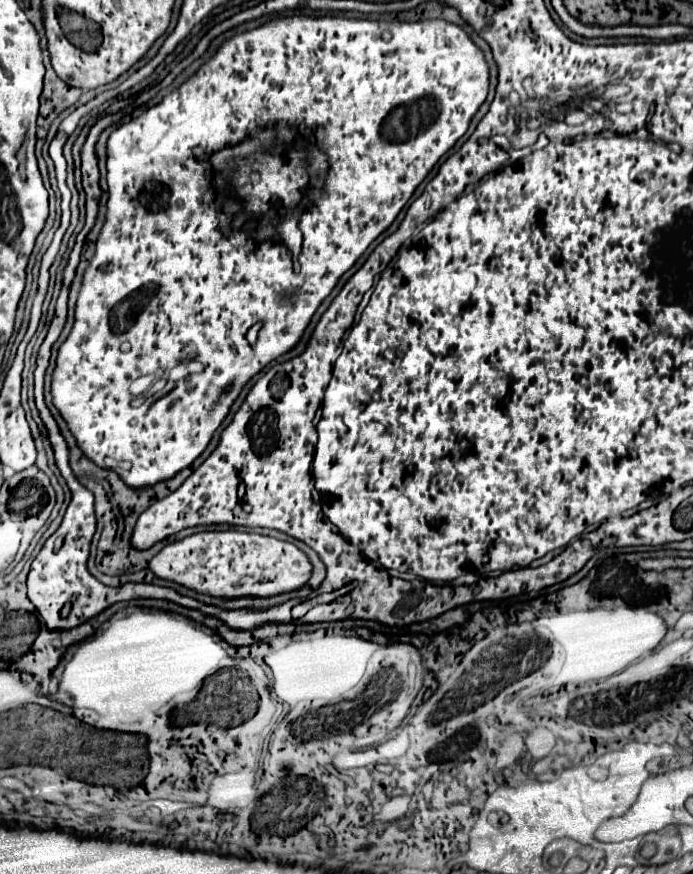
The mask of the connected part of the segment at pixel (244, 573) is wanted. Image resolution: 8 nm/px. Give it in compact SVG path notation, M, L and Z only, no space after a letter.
M233 529L201 531L181 541L173 541L149 561L149 569L161 579L175 581L213 597L269 597L299 589L311 577L311 563L307 555L293 543Z

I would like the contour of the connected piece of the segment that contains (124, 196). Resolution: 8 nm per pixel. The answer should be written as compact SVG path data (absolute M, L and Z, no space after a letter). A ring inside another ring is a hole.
M295 15L295 17L281 17L281 19L275 19L275 21L269 21L269 23L265 23L265 25L263 25L263 27L259 27L259 29L253 29L253 31L247 31L247 33L243 33L243 35L237 35L237 37L233 37L233 39L227 39L227 41L225 41L225 43L223 43L223 45L221 45L221 47L219 47L219 51L217 51L217 53L215 53L215 55L213 55L213 57L211 57L211 59L209 59L209 61L207 61L207 63L203 63L203 65L201 65L201 67L199 67L199 71L197 71L197 73L195 73L195 75L193 75L193 77L189 77L189 79L187 79L187 81L185 81L185 83L183 83L183 85L181 85L181 87L177 87L177 89L175 89L175 91L173 91L173 93L169 93L169 95L167 95L167 97L165 97L165 99L163 99L163 101L161 101L161 103L159 103L159 105L155 105L155 107L151 107L151 109L149 109L149 111L145 111L145 113L143 113L143 115L139 115L139 117L137 117L137 119L133 119L133 121L129 121L129 123L125 123L125 125L121 125L121 127L119 127L119 129L115 129L115 131L113 131L113 133L111 133L111 137L109 137L109 141L107 141L107 185L109 185L109 201L107 201L107 219L105 219L105 225L103 225L103 229L101 229L101 233L99 233L99 239L97 239L97 245L95 245L95 255L93 255L93 259L91 259L91 263L89 263L89 267L87 267L87 271L85 271L85 277L83 277L83 287L81 287L81 293L79 293L79 299L77 299L77 309L75 309L75 325L73 325L73 329L71 329L71 333L69 333L69 337L67 337L67 339L65 339L65 343L63 343L63 345L61 345L61 347L59 347L59 355L57 355L57 365L55 365L55 371L53 371L53 383L51 383L51 393L53 393L53 405L55 405L55 407L57 407L57 409L59 409L59 411L61 411L61 415L63 415L63 419L65 419L65 421L67 421L67 425L69 425L69 429L71 429L71 433L73 433L73 435L75 435L75 439L77 439L77 445L79 445L79 447L81 447L81 451L83 451L83 453L85 453L85 455L87 455L87 457L89 457L89 459L91 459L91 461L93 461L93 463L97 463L97 465L99 465L99 467L109 467L109 469L113 469L113 471L117 471L117 473L119 473L119 475L121 475L121 477L123 477L123 481L125 481L125 483L127 483L127 485L129 485L129 487L133 487L133 489L139 489L139 487L147 487L147 485L155 485L155 483L157 483L157 481L163 481L163 479L169 479L169 477L173 477L173 475L175 475L175 473L179 473L179 471L181 471L181 469L185 469L185 467L189 467L189 465L191 465L191 463L193 463L193 461L195 461L195 459L197 459L197 457L199 457L199 455L201 455L201 453L203 453L203 451L205 451L205 447L207 447L207 443L209 443L209 439L211 439L211 435L213 435L213 433L215 433L215 429L217 429L217 427L219 427L219 423L221 423L221 421L223 421L223 417L225 417L225 415L227 415L227 411L229 411L229 407L231 407L231 403L233 403L233 401L235 401L235 397L237 397L237 395L239 395L239 391L241 391L241 389L243 389L243 385L245 385L245 383L247 383L247 381L249 381L249 379L251 379L251 377L253 377L253 375L255 375L255 373L257 373L257 371L261 371L261 369L263 369L263 367L265 367L265 365L267 365L267 363L269 363L269 361L273 361L273 359L277 359L277 357L279 357L279 355L283 355L283 353L287 353L287 351L289 351L289 349L291 349L291 347L295 347L295 343L297 343L297 341L299 341L299 337L301 337L301 335L303 335L303 331L305 331L305 327L307 327L307 323L309 323L309 321L311 321L311 317L313 317L313 313L315 313L315 309L317 309L317 307L319 307L319 303L321 303L321 301L323 301L323 299L325 299L325 297L327 297L327 295L329 295L329 293L331 293L331 289L333 289L333 287L335 287L335 283L337 283L337 279L339 279L339 277L341 277L341 275L343 275L343 273L345 273L345 271L347 271L347 269L351 269L351 265L353 265L353 263L355 263L355 261L357 261L357 259L359 259L359 257L361 257L361 255L363 255L363 253L365 253L365 249L367 249L367 247L369 247L369 245L371 245L371 241L373 241L373 239L375 239L375 237L379 237L379 235L381 235L381 233L383 233L383 231L385 231L385 229L387 229L387 227L389 227L389 225L391 225L391 223L393 223L393 219L395 219L395 217L397 217L397 213L399 213L399 211L401 211L401 209L403 209L403 207L405 207L405 203L407 203L407 201L409 201L409 199L411 199L411 195L413 195L413 191L415 191L415 189L417 189L417 185L419 185L419 183L421 183L421 181L423 181L423 179L425 179L425 177L427 177L427 173L429 173L429 171L431 171L431 167L433 167L433 165L435 165L435 163L437 163L437 161L439 161L439 157L441 157L441 155L443 155L443 153L445 153L445 151L449 151L449 149L451 149L451 147L453 147L453 145L455 145L455 141L457 141L457 139L459 139L459 137L461 137L461 135L463 135L463 133L465 133L465 131L467 131L467 127L469 127L469 121L471 121L471 117L473 117L473 115L475 115L475 113L477 113L477 109L479 109L479 107L481 107L481 103L483 103L483 101L485 101L485 97L487 97L487 89L489 89L489 69L487 69L487 63L485 63L485 59L483 59L483 53L481 53L481 51L479 51L479 49L477 49L477 45L475 45L475 43L473 43L473 41L471 41L471 39L469 39L469 37L467 37L467 33L465 33L465 31L463 31L463 29L461 29L461 27L459 27L459 25L455 25L455 23L447 23L447 21L441 21L441 19L437 19L437 21L423 21L423 23L385 23L385 21L367 21L367 19L341 19L341 17L319 17L319 19L315 19L315 17L297 17L297 15ZM427 113L429 113L429 115L431 115L431 113L433 113L433 121L427 121ZM283 125L293 125L293 133L295 133L295 141L299 141L299 143L303 143L303 141L311 141L311 143L315 143L315 145L317 145L317 146L315 146L315 145L312 145L312 146L310 146L310 147L308 147L308 148L307 148L307 150L306 150L306 152L307 152L307 153L308 153L308 158L306 158L306 161L305 161L305 144L302 144L302 145L299 145L299 144L296 144L296 147L293 147L293 151L297 151L297 153L289 153L289 157L287 157L287 161L283 161L283 157L284 157L284 156L285 156L285 154L286 154L286 152L287 152L287 151L288 151L288 149L289 149L289 146L290 146L290 144L291 144L291 141L292 141L292 139L293 139L293 133L292 133L292 131L291 131L291 128L290 128L290 127L283 127ZM278 132L283 132L283 140L282 140L282 142L277 142L277 140L276 140L276 135L277 135L277 134L278 134ZM306 167L307 167L307 170L308 170L308 172L309 172L309 173L310 173L310 174L311 174L311 175L312 175L312 183L313 183L313 184L316 184L316 186L315 186L315 187L317 187L317 188L319 188L319 189L309 189L309 207L307 207L307 209L305 209L305 211L301 211L301 217L299 217L299 228L298 228L298 224L296 224L296 222L295 222L295 221L296 221L296 220L295 220L295 219L296 219L296 218L295 218L295 216L292 216L292 217L291 217L291 216L287 216L287 227L279 227L279 228L275 228L275 229L271 229L271 228L270 228L270 226L267 226L267 224L263 224L263 222L262 222L262 221L260 221L260 220L259 220L259 218L258 218L258 219L257 219L257 225L256 225L256 230L255 230L255 231L254 231L254 235L253 235L253 238L252 238L252 240L253 240L253 241L251 241L251 239L249 239L249 227L247 227L247 225L243 225L243 227L239 227L239 229L234 229L234 228L235 228L235 225L238 225L238 203L240 203L240 205L241 205L241 210L242 210L242 211L243 211L243 212L245 212L245 213L246 213L246 214L247 214L247 215L248 215L248 216L249 216L249 221L250 221L250 222L254 222L254 221L255 221L255 220L254 220L254 218L253 218L253 217L252 217L252 216L254 216L254 215L257 215L257 213L261 213L261 211L267 211L267 209L269 209L269 207L273 207L273 205L279 205L279 208L291 208L291 209L295 209L295 208L297 208L297 207L299 207L299 206L301 206L301 205L302 205L302 203L303 203L303 202L302 202L302 201L303 201L303 199L304 199L304 197L305 197L305 187L308 187L308 186L309 186L309 185L311 185L311 176L310 176L310 174L309 174L309 173L308 173L308 172L307 172L307 170L306 170ZM223 187L225 187L225 188L224 188L224 189L225 189L225 191L226 191L226 196L227 196L227 197L229 197L229 198L231 198L231 199L232 199L232 200L233 200L233 201L232 201L232 200L227 200L227 201L226 201L226 202L224 202L224 203L223 203L223 197L221 197L221 193L217 193L217 191L218 191L218 190L220 190L220 189L222 189L222 188L223 188ZM268 240L272 240L272 241L279 241L279 242L281 242L281 243L283 243L283 244L284 244L284 245L258 245L258 244L260 244L260 243L262 243L262 242L266 242L266 241L268 241ZM287 248L288 248L288 250L289 250L289 251L290 251L290 253L291 253L291 255L292 255L292 258L293 258L293 259L296 259L296 258L297 258L297 257L298 257L298 255L299 255L299 259L297 259L297 261L299 261L299 273L295 273L295 269L293 269L293 261L291 261L291 255L289 255L289 251L287 251ZM187 353L193 353L193 359L197 359L197 361L201 361L201 363L203 363L203 365L205 365L205 369L203 369L203 373L193 373L193 375L189 375L189 377L185 377L185 379L181 379L181 381L177 381L177 385L175 385L175 389L171 389L171 391L169 391L169 393L167 393L167 395L165 395L165 397L161 397L161 399L155 399L155 397L153 397L153 395L151 395L151 397L145 397L145 401L143 401L143 403L141 403L141 405L139 405L139 407L133 407L133 405L131 405L131 403L133 403L133 399L135 399L135 395L131 395L131 391L129 391L129 387L131 387L131 383L133 383L133 381L135 381L135 379L137 379L137 377L143 377L143 375L149 375L149 373L157 373L157 369L173 369L173 367L175 367L175 363L181 363L181 359L183 359L183 355L187 355Z

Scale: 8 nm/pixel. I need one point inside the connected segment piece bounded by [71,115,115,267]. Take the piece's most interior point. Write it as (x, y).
(90, 169)

